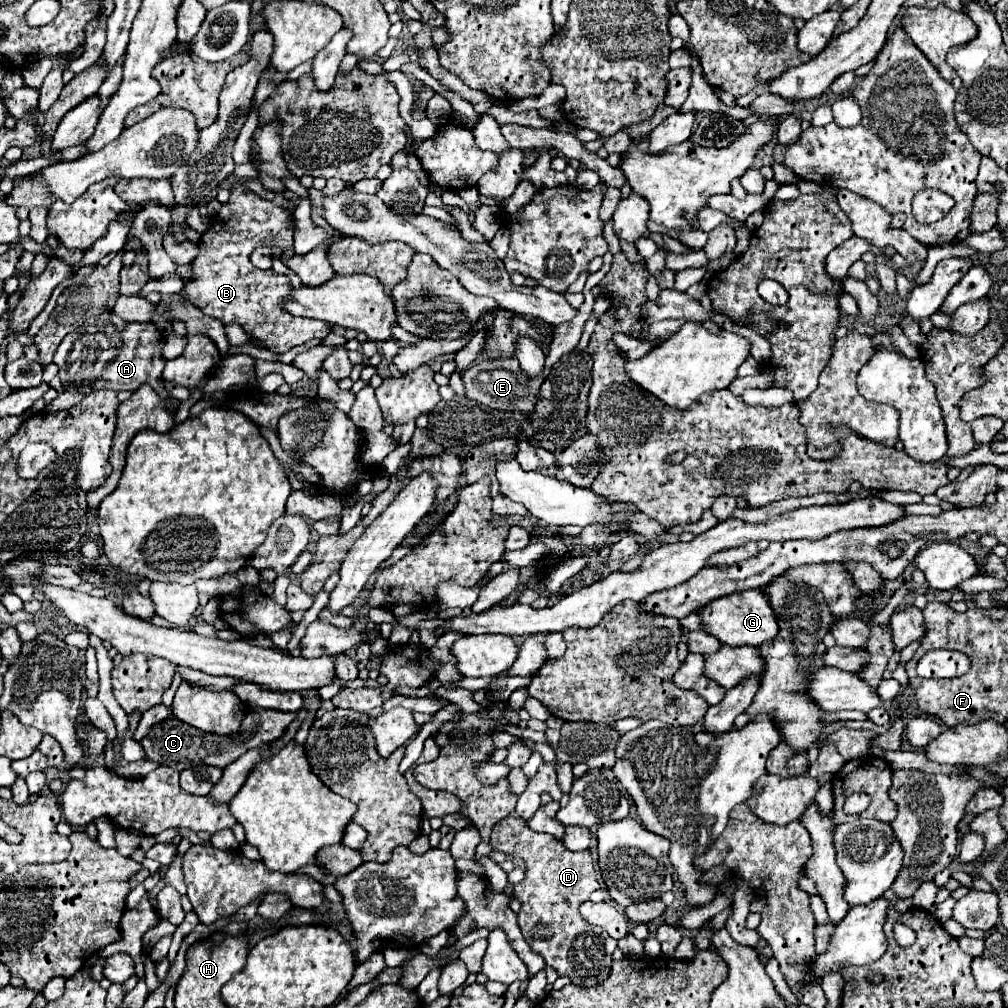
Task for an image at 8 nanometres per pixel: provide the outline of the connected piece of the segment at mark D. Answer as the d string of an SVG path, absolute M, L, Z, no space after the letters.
M506 816L500 820L492 830L490 846L492 850L518 856L526 864L526 878L520 884L514 884L512 890L514 898L522 902L518 924L530 948L546 960L546 966L556 968L560 976L570 976L578 986L594 986L606 980L616 940L602 928L586 924L578 912L580 904L600 888L590 850L570 852L554 836L526 828L526 822L520 816Z

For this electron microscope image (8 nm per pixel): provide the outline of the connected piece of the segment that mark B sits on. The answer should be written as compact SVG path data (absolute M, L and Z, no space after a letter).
M236 186L230 194L230 202L222 204L220 218L212 222L212 228L198 242L198 256L192 262L192 276L182 288L182 294L204 314L218 318L220 322L236 322L250 338L256 338L264 348L284 354L286 350L306 344L308 340L324 340L332 326L311 318L296 318L282 310L282 302L290 298L292 284L286 275L272 270L258 270L250 262L250 254L258 246L292 246L290 228L286 228L286 212L274 202L258 198L248 188Z

